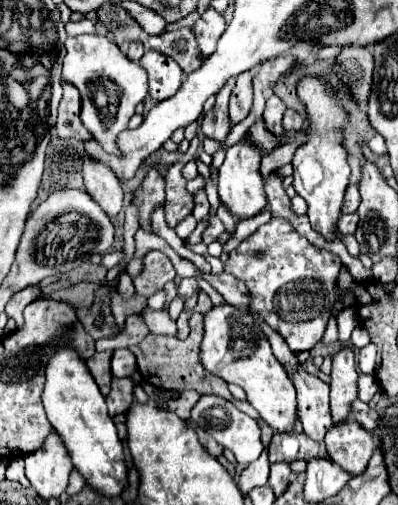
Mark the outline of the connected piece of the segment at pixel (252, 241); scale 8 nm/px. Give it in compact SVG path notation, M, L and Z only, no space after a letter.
M272 218L230 252L224 272L234 274L248 286L252 298L248 310L276 330L294 352L304 352L312 350L324 336L338 296L336 278L340 266L336 254L312 246L304 236L296 234L286 218Z

